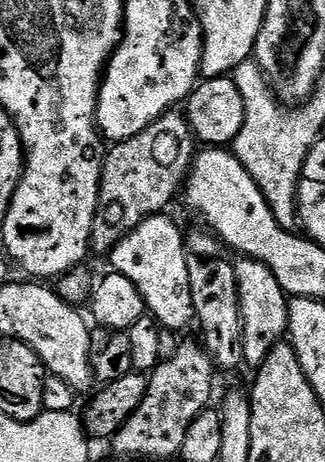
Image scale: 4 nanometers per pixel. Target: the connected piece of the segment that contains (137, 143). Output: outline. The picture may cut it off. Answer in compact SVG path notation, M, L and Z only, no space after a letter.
M173 110L160 116L134 138L113 143L100 171L99 206L92 223L91 247L111 253L126 234L146 217L159 215L185 185L196 157L196 139L183 113Z

